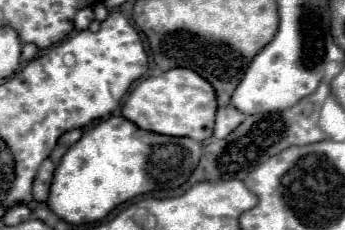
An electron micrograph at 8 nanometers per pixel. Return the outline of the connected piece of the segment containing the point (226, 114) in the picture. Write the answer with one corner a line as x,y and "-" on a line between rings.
233,106
219,108
217,110
217,120
215,120
213,136
215,138
227,138
243,120
245,120
245,114
239,112
237,108
233,108

